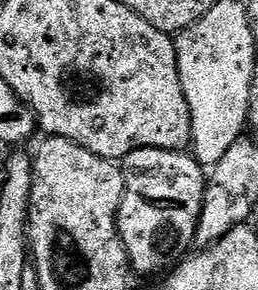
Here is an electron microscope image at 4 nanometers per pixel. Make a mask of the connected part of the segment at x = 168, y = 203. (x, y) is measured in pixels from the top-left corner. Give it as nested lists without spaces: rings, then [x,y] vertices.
[[[138,149],[123,158],[121,168],[125,191],[119,208],[119,223],[122,226],[121,236],[130,268],[139,273],[166,274],[172,267],[178,266],[195,245],[199,216],[203,210],[204,166],[187,151]]]

